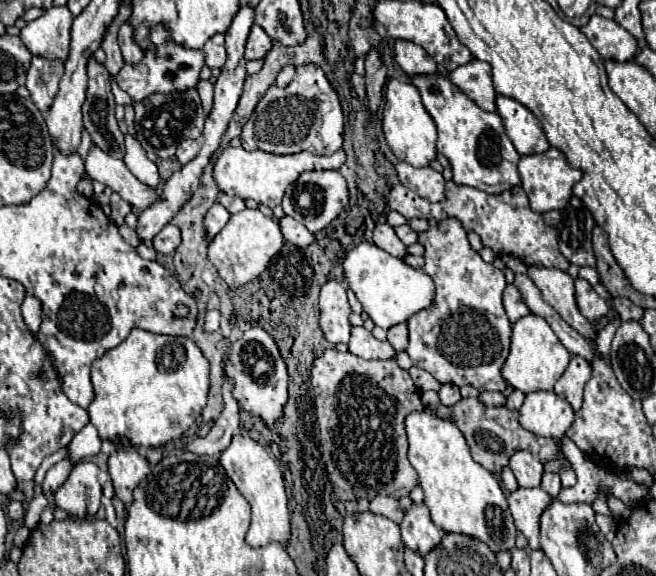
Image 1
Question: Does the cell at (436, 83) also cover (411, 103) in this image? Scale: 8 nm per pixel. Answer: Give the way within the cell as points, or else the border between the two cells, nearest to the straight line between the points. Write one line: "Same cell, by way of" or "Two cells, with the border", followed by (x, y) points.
Two cells, with the border (404, 79), (408, 83), (413, 84), (419, 91), (421, 102), (429, 116), (433, 118), (438, 133)

